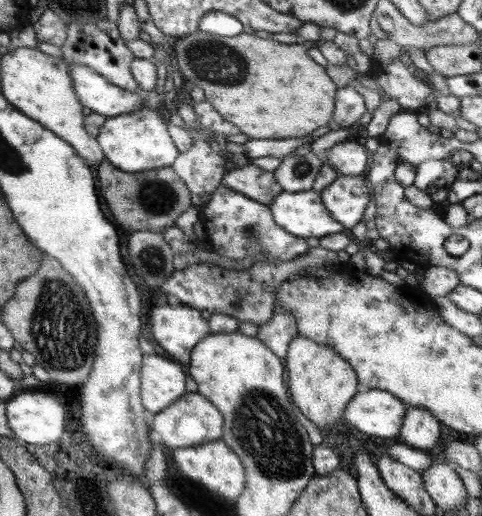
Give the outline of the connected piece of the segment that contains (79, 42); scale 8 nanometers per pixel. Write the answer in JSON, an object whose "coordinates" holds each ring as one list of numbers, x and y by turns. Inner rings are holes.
{"coordinates":[[94,19,90,23,82,23,82,21,70,22,66,26,66,40,60,46,60,51,62,59,66,63,86,64,90,69,96,71,100,77,118,88,128,91,137,91,139,89,129,71,129,63,135,57,126,48,123,40,120,39,117,24,108,21,108,19,107,21,106,19]]}

